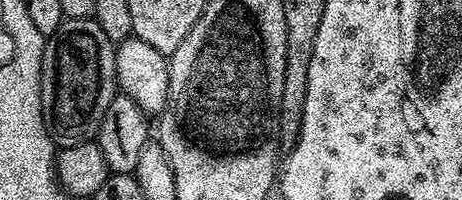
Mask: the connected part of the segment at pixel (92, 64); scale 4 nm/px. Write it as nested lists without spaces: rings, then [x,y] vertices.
[[[89,17],[63,21],[57,33],[46,41],[42,52],[42,114],[55,146],[65,147],[94,141],[103,128],[108,107],[118,92],[115,42],[104,35],[98,21]]]

